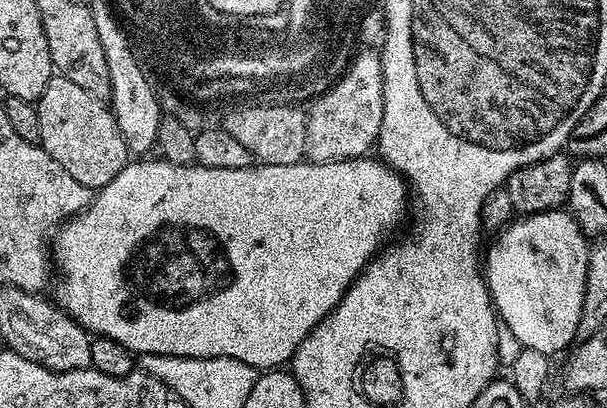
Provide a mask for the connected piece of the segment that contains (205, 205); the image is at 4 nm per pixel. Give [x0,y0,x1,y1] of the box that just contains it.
[53,156,409,371]

